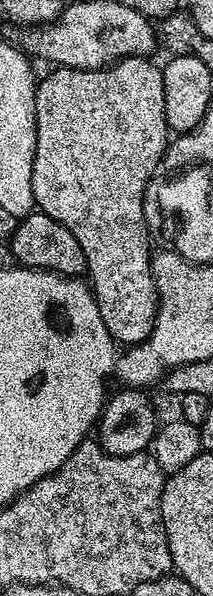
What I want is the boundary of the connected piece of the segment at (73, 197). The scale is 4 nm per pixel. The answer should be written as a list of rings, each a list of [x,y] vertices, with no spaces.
[[[126,57],[126,58],[125,58],[125,59],[124,59],[124,60],[123,60],[123,61],[115,61],[115,62],[114,62],[114,64],[112,64],[112,65],[106,65],[106,66],[104,66],[104,68],[103,68],[103,69],[63,69],[63,68],[61,68],[61,67],[54,67],[54,68],[51,68],[51,69],[50,69],[50,70],[49,70],[49,71],[50,71],[50,72],[51,72],[51,73],[50,73],[50,74],[48,74],[48,75],[47,75],[47,77],[46,77],[46,78],[44,78],[44,79],[43,79],[43,81],[42,81],[42,78],[41,78],[41,80],[39,80],[39,81],[38,81],[38,82],[37,82],[37,85],[36,85],[36,155],[35,155],[35,156],[34,156],[34,162],[33,162],[33,163],[32,163],[32,195],[33,195],[33,196],[34,196],[34,203],[35,203],[35,206],[37,206],[37,208],[38,208],[38,209],[39,209],[39,210],[41,210],[41,212],[44,212],[44,213],[47,213],[47,215],[48,215],[48,216],[50,216],[50,217],[51,217],[51,218],[52,218],[52,219],[56,219],[56,223],[60,223],[60,224],[61,224],[61,225],[63,225],[63,226],[64,226],[64,227],[68,227],[68,231],[72,231],[72,235],[76,235],[76,243],[80,243],[80,248],[81,248],[81,249],[83,249],[83,251],[84,251],[84,259],[85,259],[85,260],[86,260],[86,273],[87,273],[87,274],[88,274],[88,284],[89,284],[89,286],[90,286],[90,288],[91,288],[91,289],[93,289],[93,290],[94,290],[94,298],[95,298],[95,299],[96,299],[96,303],[97,303],[97,304],[98,304],[98,306],[99,306],[99,307],[100,307],[100,319],[104,319],[104,327],[108,327],[108,335],[112,335],[112,336],[113,336],[113,337],[114,337],[114,339],[115,339],[115,342],[117,342],[117,344],[118,344],[118,345],[119,345],[119,346],[122,346],[122,347],[129,347],[129,346],[132,346],[132,345],[138,345],[138,344],[139,344],[139,343],[140,343],[140,342],[141,342],[141,341],[146,341],[146,340],[147,340],[147,339],[149,339],[149,338],[150,338],[150,332],[151,332],[151,331],[152,331],[152,330],[153,330],[153,329],[154,329],[154,320],[155,320],[155,319],[156,319],[156,315],[157,315],[157,314],[158,314],[158,288],[157,288],[157,287],[156,287],[156,283],[155,283],[155,282],[154,282],[154,271],[153,271],[153,268],[152,268],[152,252],[151,252],[151,253],[150,253],[150,237],[149,237],[149,235],[148,235],[148,234],[146,234],[146,201],[147,201],[147,205],[148,205],[148,193],[147,193],[147,197],[146,197],[146,184],[148,184],[148,183],[149,183],[149,181],[150,181],[150,176],[152,176],[152,175],[153,175],[153,173],[154,173],[154,172],[156,172],[156,171],[157,171],[157,169],[158,169],[158,164],[159,164],[159,165],[160,165],[160,166],[161,166],[161,165],[162,165],[162,164],[163,164],[163,161],[164,161],[164,158],[165,158],[165,156],[166,156],[166,146],[167,146],[167,144],[168,144],[168,130],[167,130],[167,127],[166,127],[166,116],[165,116],[165,115],[164,115],[164,79],[163,79],[163,78],[162,78],[162,71],[161,71],[161,68],[159,68],[159,66],[158,66],[158,65],[157,65],[157,64],[156,64],[156,65],[155,65],[155,66],[154,66],[154,65],[153,65],[153,63],[152,63],[152,62],[153,62],[153,60],[150,60],[150,59],[147,59],[147,58],[144,58],[144,57]]]

